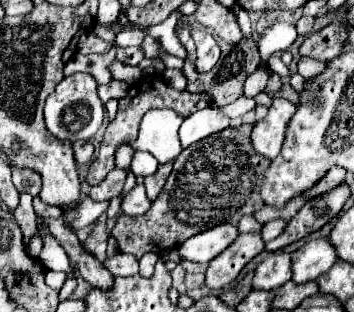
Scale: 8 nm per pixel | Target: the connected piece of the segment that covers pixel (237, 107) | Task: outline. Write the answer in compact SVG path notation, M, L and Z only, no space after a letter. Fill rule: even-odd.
M242 96L242 98L238 98L236 102L232 102L230 106L222 106L220 110L228 116L228 118L240 118L240 116L244 116L246 112L250 112L250 110L254 110L254 106L256 106L256 102L254 102L254 98L248 98L248 96Z

